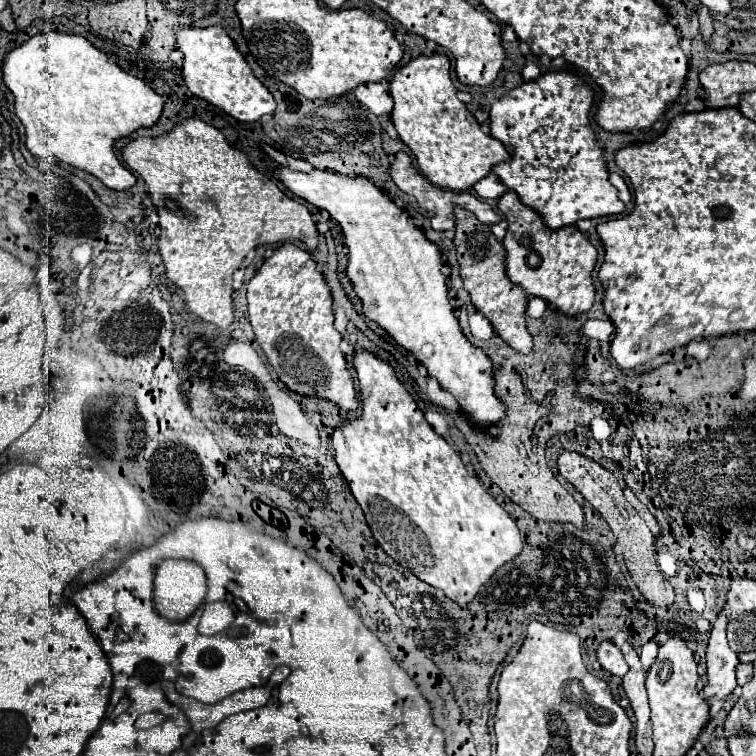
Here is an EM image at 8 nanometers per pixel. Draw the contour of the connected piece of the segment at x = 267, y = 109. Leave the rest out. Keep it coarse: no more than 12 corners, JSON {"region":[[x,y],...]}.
{"region":[[221,26],[179,30],[191,94],[239,122],[273,114]]}

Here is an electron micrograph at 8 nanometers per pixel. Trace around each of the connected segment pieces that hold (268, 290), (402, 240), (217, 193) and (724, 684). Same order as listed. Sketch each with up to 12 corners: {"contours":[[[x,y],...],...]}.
{"contours":[[[279,246],[249,322],[291,392],[357,410],[315,260]],[[285,166],[327,210],[363,314],[477,426],[505,404],[461,332],[441,252],[369,178]],[[183,120],[123,160],[149,186],[187,308],[227,328],[263,244],[317,248],[311,212]],[[721,610],[707,644],[707,678],[723,702],[737,686],[737,654]]]}

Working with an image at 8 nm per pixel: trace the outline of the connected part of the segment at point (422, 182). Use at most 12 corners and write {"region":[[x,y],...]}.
{"region":[[405,152],[391,164],[393,182],[415,196],[433,230],[455,226],[453,208],[473,212],[483,224],[499,214],[469,192],[431,184]]}

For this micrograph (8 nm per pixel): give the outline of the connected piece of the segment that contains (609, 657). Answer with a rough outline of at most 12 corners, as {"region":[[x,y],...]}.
{"region":[[613,642],[597,650],[603,670],[625,676],[629,670],[621,650]]}

